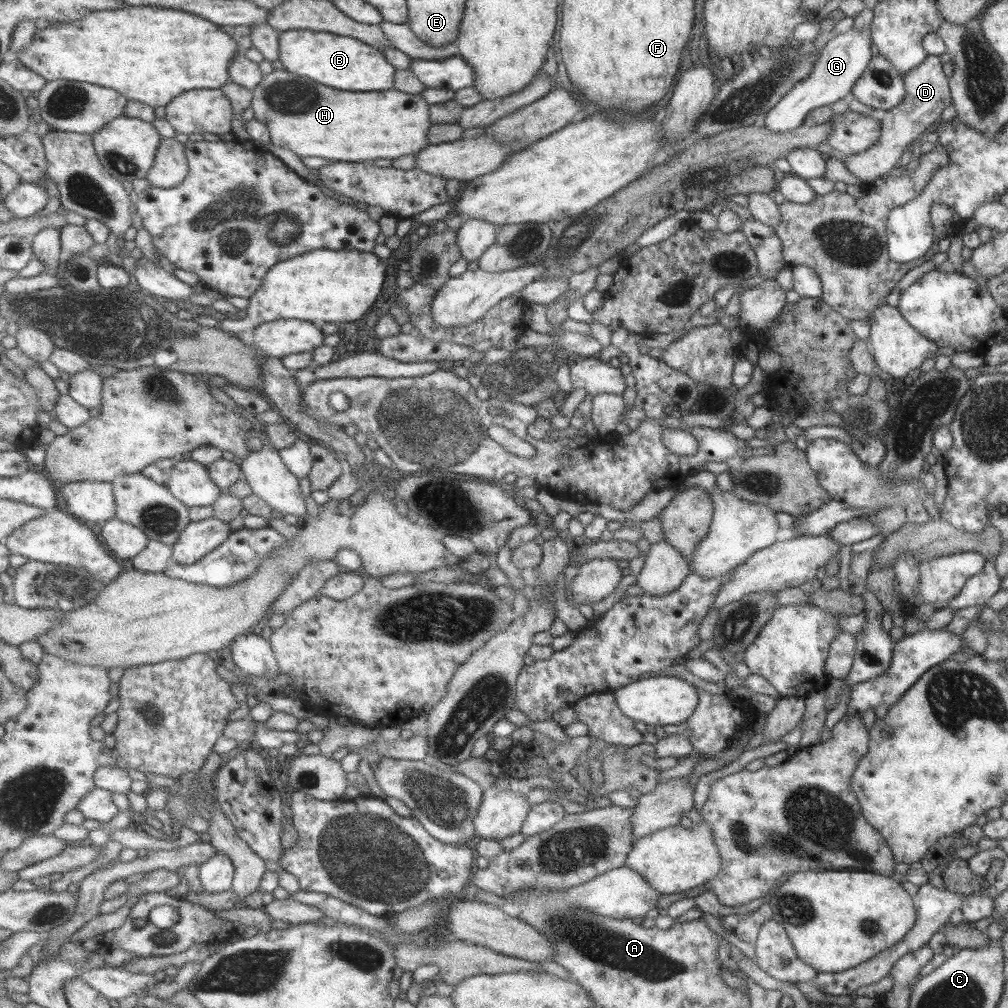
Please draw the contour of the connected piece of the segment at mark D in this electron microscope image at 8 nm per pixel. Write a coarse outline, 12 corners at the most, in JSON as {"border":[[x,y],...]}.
{"border":[[938,56],[901,74],[877,140],[843,166],[867,183],[899,164],[952,104]]}

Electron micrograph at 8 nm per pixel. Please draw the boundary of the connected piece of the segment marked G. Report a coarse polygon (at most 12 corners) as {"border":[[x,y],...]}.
{"border":[[870,29],[818,50],[810,73],[767,112],[773,132],[849,98],[871,56]]}

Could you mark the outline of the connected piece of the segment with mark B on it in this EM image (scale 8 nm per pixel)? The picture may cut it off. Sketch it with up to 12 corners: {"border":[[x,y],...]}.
{"border":[[281,33],[293,74],[339,90],[395,89],[383,50],[351,36]]}

